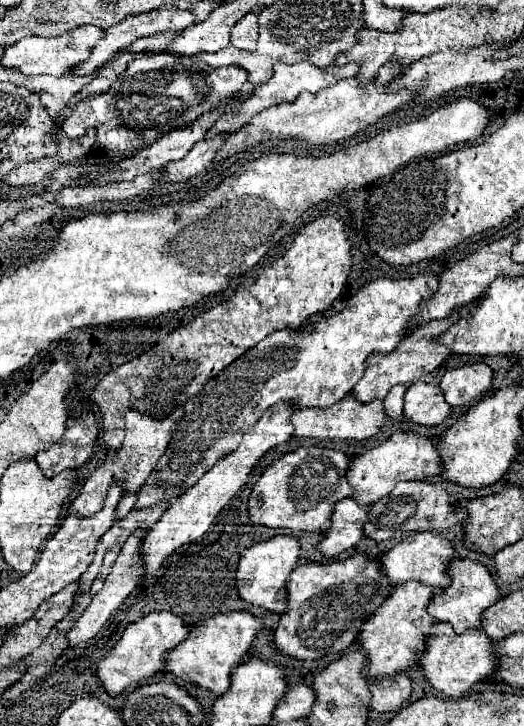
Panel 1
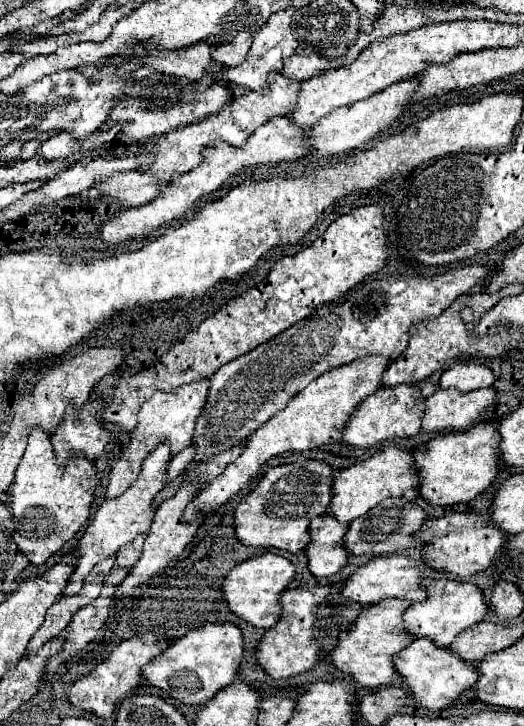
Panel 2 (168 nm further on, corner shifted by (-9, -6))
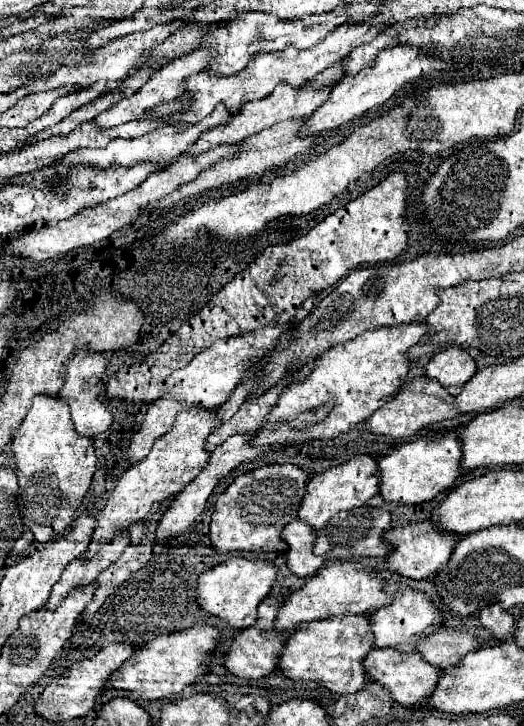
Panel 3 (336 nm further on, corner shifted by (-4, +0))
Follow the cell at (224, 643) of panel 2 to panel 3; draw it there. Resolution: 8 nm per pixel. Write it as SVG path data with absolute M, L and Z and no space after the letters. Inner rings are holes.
M196 625L178 633L160 635L148 641L144 647L138 647L114 675L106 681L106 689L124 689L132 691L144 701L156 699L174 699L182 693L182 687L196 681L196 677L206 675L206 661L210 659L218 643L218 631L208 625Z

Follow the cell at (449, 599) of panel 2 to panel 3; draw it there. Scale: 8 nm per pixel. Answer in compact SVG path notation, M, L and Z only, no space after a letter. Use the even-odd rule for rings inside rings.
M390 583L390 585L386 585L384 591L388 595L392 595L392 603L370 613L372 633L376 637L374 647L378 647L378 649L394 647L394 649L406 653L406 647L414 649L420 639L424 639L428 633L432 633L440 627L440 623L442 623L440 609L436 609L422 591L416 591L416 589L408 587L406 583Z

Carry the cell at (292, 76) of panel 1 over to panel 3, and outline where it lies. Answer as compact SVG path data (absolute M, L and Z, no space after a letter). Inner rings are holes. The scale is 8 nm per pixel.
M218 105L208 117L204 117L200 123L196 125L190 125L182 131L176 131L174 125L164 125L160 129L156 129L154 133L148 133L144 137L136 137L136 139L114 139L110 141L106 147L102 149L80 149L80 151L72 151L70 155L64 157L64 161L60 163L62 167L74 167L74 165L92 165L92 167L98 167L98 169L108 169L110 165L114 163L120 163L124 167L132 167L136 161L154 161L154 163L160 163L162 167L168 167L176 157L180 157L182 151L186 151L192 143L196 143L196 139L200 137L200 133L204 133L206 129L212 129L216 125L222 125L226 123L228 119L232 117L232 113L226 111L224 105Z

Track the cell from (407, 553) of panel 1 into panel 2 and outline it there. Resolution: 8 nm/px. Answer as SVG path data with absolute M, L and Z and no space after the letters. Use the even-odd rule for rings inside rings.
M385 555L373 557L367 565L357 569L343 585L341 595L347 601L355 601L361 605L375 605L387 597L405 597L409 601L423 601L427 591L421 587L423 573L419 565L413 565L413 559L407 555Z

